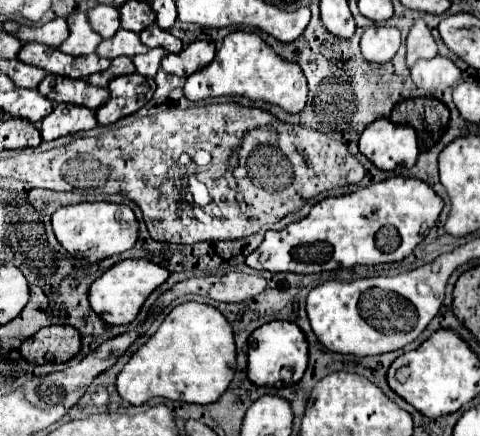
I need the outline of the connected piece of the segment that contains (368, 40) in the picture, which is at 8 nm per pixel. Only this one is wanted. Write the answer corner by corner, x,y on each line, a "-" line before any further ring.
372,24
360,40
360,50
362,56
368,62
376,64
386,64
394,58
394,54
400,48
400,32
394,26
386,24

